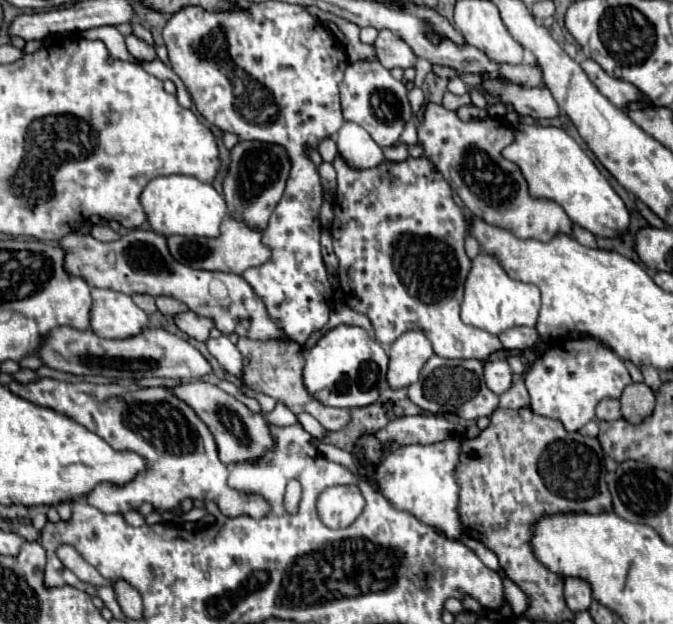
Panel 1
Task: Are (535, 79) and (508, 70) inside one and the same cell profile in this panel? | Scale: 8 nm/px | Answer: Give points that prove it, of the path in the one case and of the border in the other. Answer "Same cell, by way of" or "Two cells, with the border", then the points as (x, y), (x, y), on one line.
Same cell, by way of (522, 74)

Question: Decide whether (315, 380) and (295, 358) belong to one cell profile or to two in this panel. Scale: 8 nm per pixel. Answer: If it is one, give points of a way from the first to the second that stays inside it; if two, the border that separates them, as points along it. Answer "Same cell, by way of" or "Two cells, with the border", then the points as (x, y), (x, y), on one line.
Two cells, with the border (307, 349), (306, 363), (303, 371), (303, 379), (307, 391), (323, 403), (323, 405), (351, 410)

